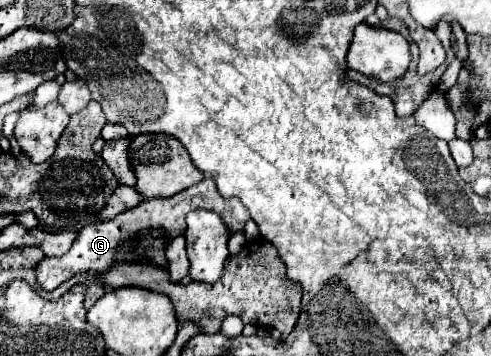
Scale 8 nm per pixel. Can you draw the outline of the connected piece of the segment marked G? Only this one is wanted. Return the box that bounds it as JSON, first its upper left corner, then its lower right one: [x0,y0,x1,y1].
[36,176,248,290]

